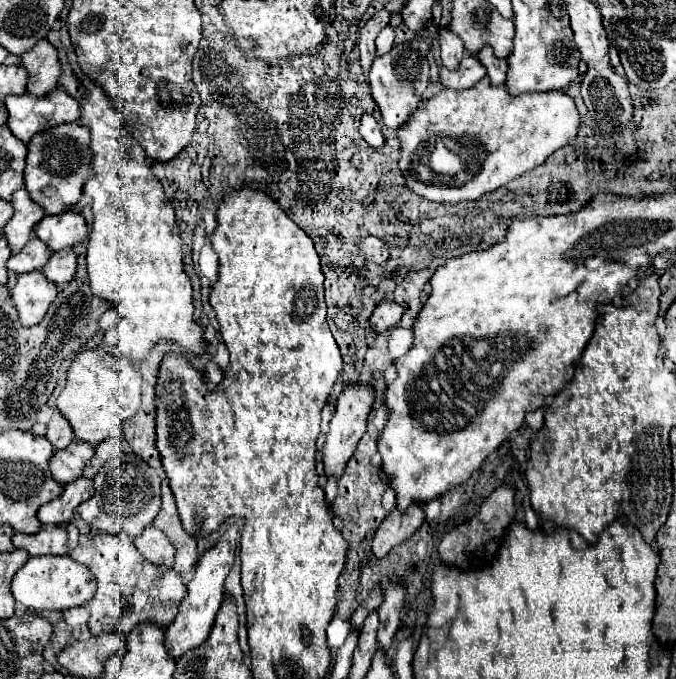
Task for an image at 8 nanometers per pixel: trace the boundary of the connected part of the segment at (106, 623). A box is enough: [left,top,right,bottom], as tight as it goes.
[70,533,186,637]

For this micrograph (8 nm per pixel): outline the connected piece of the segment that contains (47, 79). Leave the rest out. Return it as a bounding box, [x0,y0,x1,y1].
[20,39,60,97]

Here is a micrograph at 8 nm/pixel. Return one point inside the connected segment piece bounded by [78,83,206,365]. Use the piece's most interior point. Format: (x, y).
(134, 258)

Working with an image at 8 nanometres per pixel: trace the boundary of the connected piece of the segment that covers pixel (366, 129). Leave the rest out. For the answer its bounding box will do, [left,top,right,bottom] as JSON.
[360,113,384,149]

